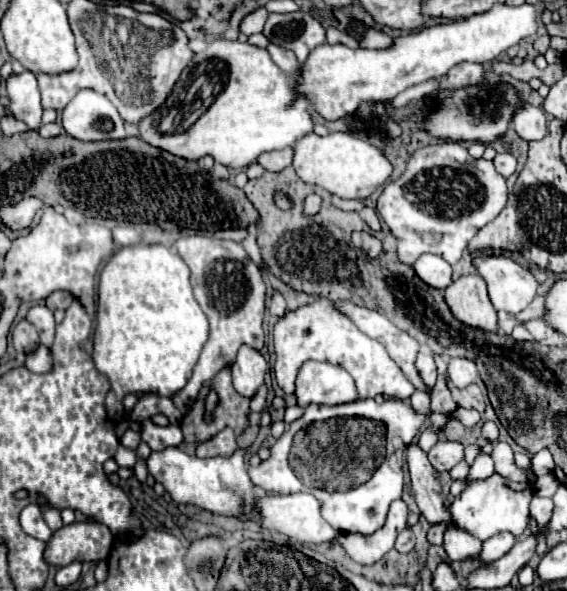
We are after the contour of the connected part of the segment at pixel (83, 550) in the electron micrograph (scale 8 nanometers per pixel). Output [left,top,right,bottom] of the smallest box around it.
[43,522,113,568]

